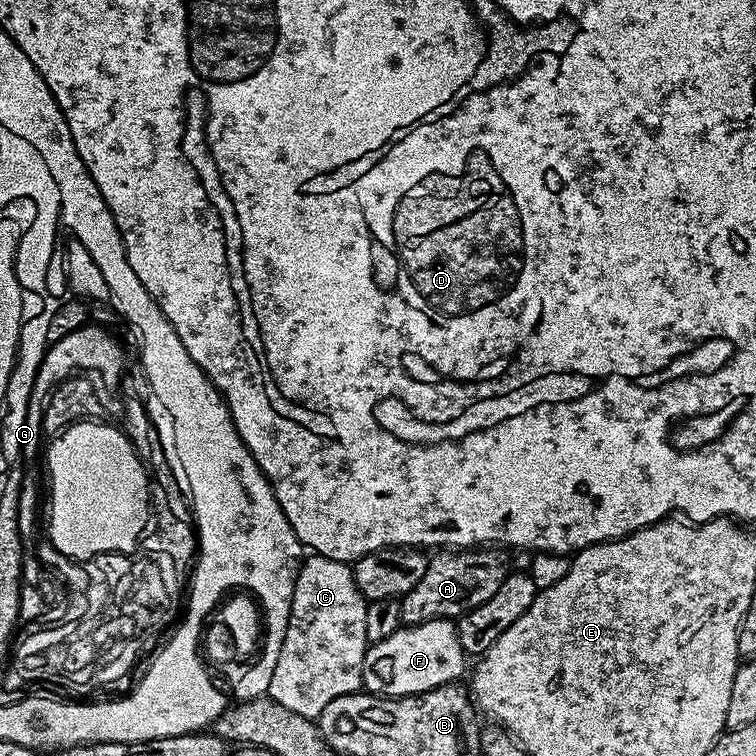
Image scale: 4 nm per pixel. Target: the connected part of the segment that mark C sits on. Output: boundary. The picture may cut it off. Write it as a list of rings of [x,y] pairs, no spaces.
[[[309,555],[300,565],[286,638],[278,662],[274,662],[267,695],[278,702],[278,706],[294,710],[294,714],[319,718],[334,698],[361,691],[364,655],[370,647],[366,638],[368,605],[369,601],[358,590],[351,563]]]

